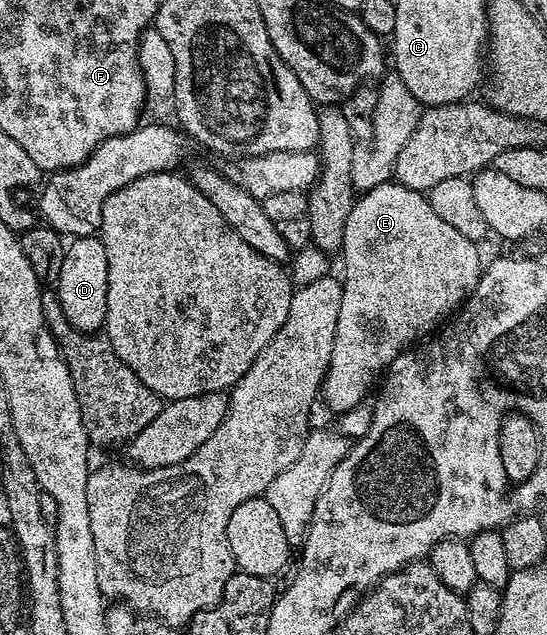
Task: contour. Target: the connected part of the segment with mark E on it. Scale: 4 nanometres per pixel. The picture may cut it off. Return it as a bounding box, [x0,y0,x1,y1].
[321,181,484,413]

